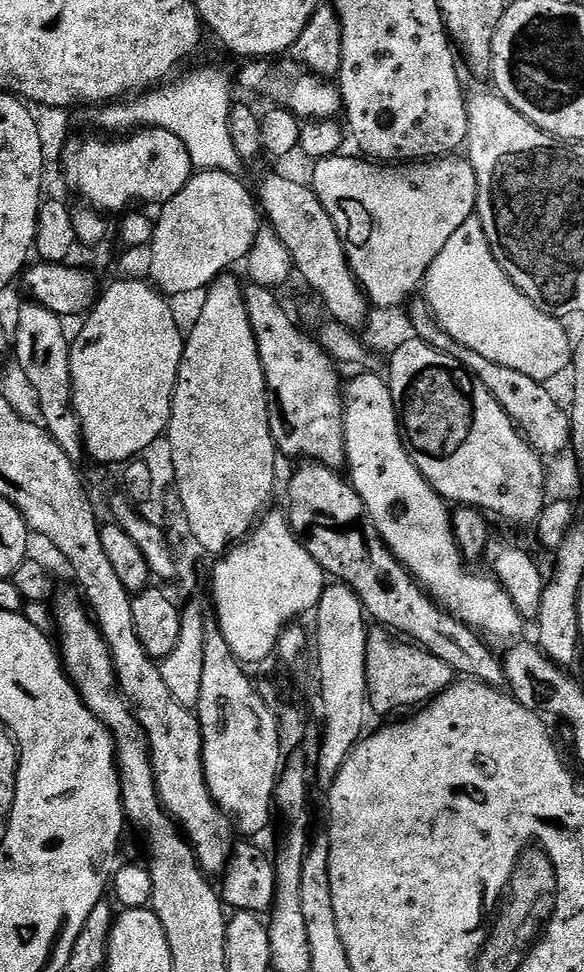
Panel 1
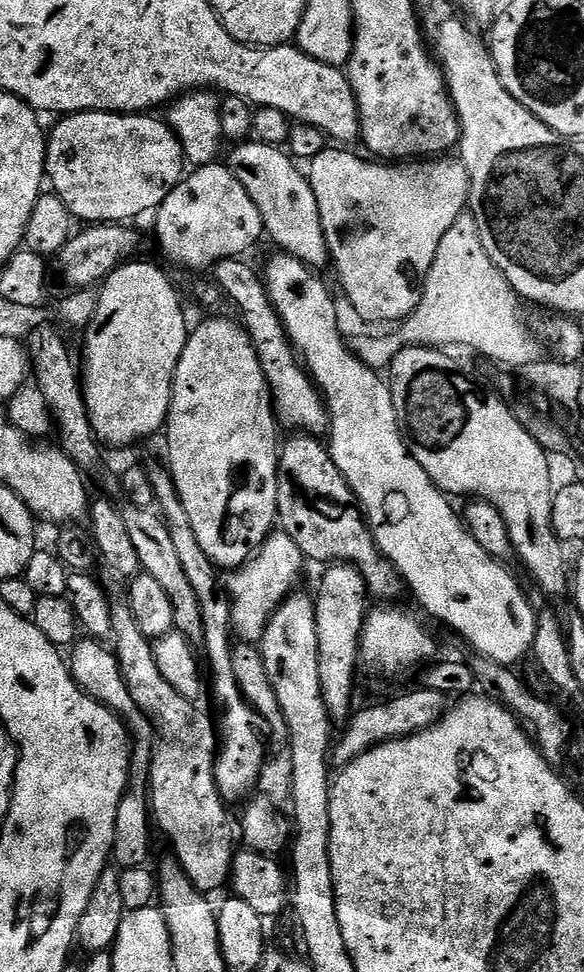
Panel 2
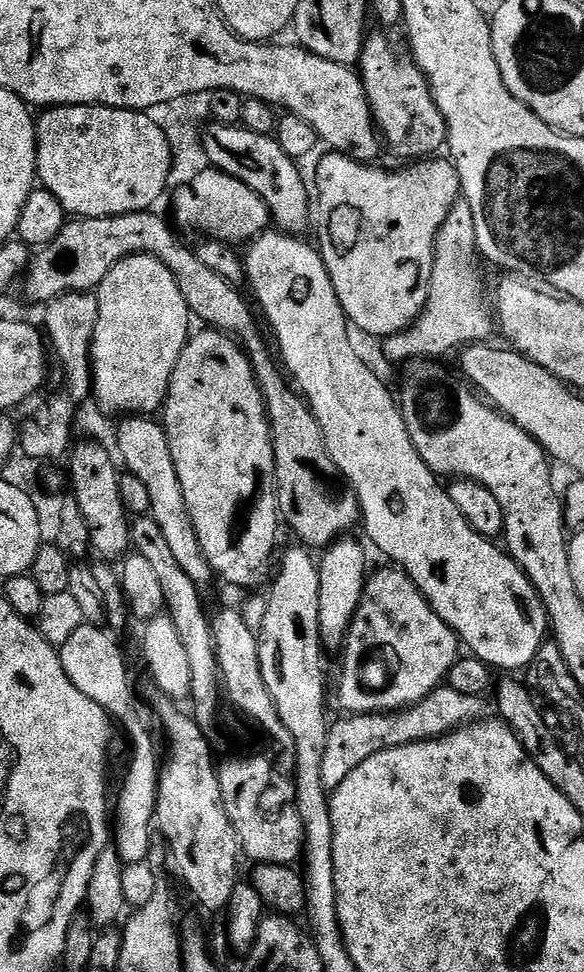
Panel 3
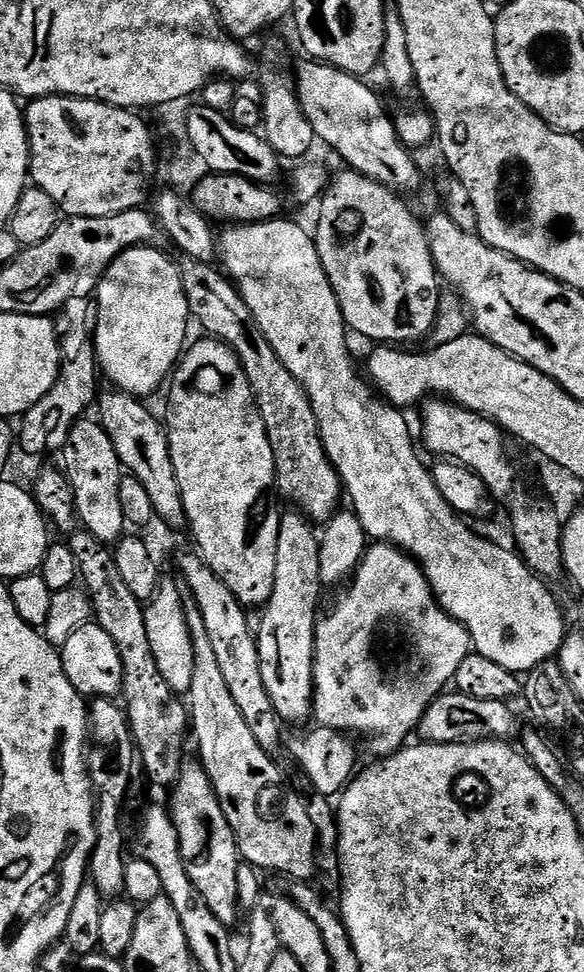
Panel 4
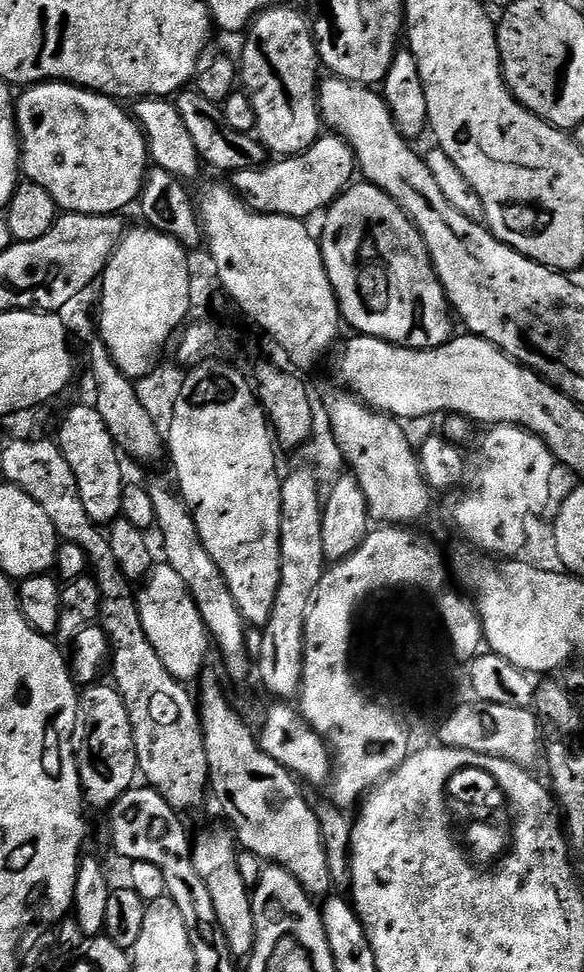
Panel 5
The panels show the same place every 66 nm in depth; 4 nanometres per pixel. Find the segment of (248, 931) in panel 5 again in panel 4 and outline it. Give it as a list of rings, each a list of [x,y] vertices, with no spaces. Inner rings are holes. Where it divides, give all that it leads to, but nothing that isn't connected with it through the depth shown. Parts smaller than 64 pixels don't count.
[[[199,762],[181,764],[180,777],[171,792],[170,811],[178,830],[180,853],[186,866],[186,874],[190,874],[190,882],[194,882],[198,894],[202,894],[206,901],[206,906],[210,906],[214,918],[218,918],[218,922],[223,924],[235,925],[235,920],[242,915],[238,902],[238,866],[242,861],[234,830],[230,830],[226,814],[222,814],[222,806],[214,794],[206,770]]]

